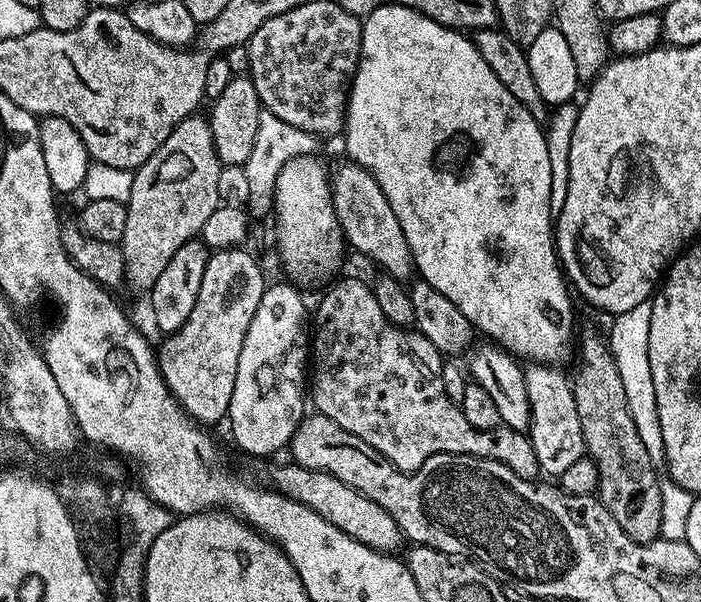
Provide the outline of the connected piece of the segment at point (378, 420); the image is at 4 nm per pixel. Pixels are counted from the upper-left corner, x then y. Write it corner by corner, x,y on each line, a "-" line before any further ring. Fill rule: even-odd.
361,278
338,281
321,298
320,305
316,308
316,325
313,323
310,328
310,384
312,382
316,387
316,392
326,407
336,407
344,415
344,429
361,437
367,434
366,432
385,432
404,444
418,439
420,432
432,432
432,435
422,435
421,442
430,444
436,439
440,444
468,444
467,451
476,457
495,453
510,470
514,470
514,474
520,476
521,480
535,481
538,463
529,437
523,431
504,426
495,433
495,444
491,431
476,431
468,424
466,418
460,420
462,416
456,416
456,412
452,412
452,406
456,402
447,396
443,386
445,357
427,338
420,335
419,331
403,332
402,329
395,328
394,324
382,312
377,293
373,292
371,283
-
452,424
456,424
458,434
455,436
452,435

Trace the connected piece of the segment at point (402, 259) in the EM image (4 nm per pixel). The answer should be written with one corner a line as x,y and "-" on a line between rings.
351,162
344,164
340,176
341,180
337,179
334,184
334,203
347,243
351,247
353,244
368,259
367,263
375,266
383,275
411,277
414,272
412,250
406,242
406,234
398,222
394,206
376,198
374,183
368,176
359,175

